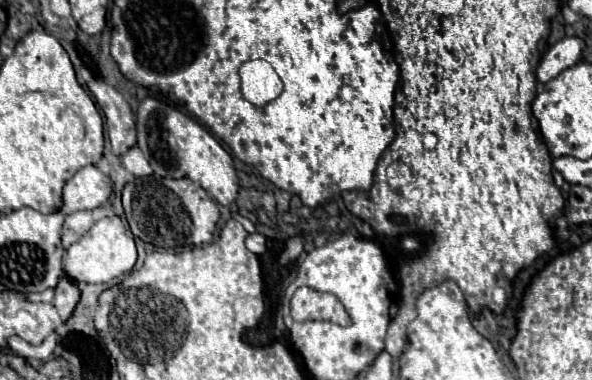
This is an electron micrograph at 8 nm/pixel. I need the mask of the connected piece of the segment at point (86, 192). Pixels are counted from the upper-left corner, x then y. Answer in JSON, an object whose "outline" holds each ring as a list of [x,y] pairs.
{"outline":[[[95,165],[81,167],[63,187],[63,207],[61,213],[69,215],[73,211],[95,209],[109,201],[113,191],[111,179],[101,173]]]}

